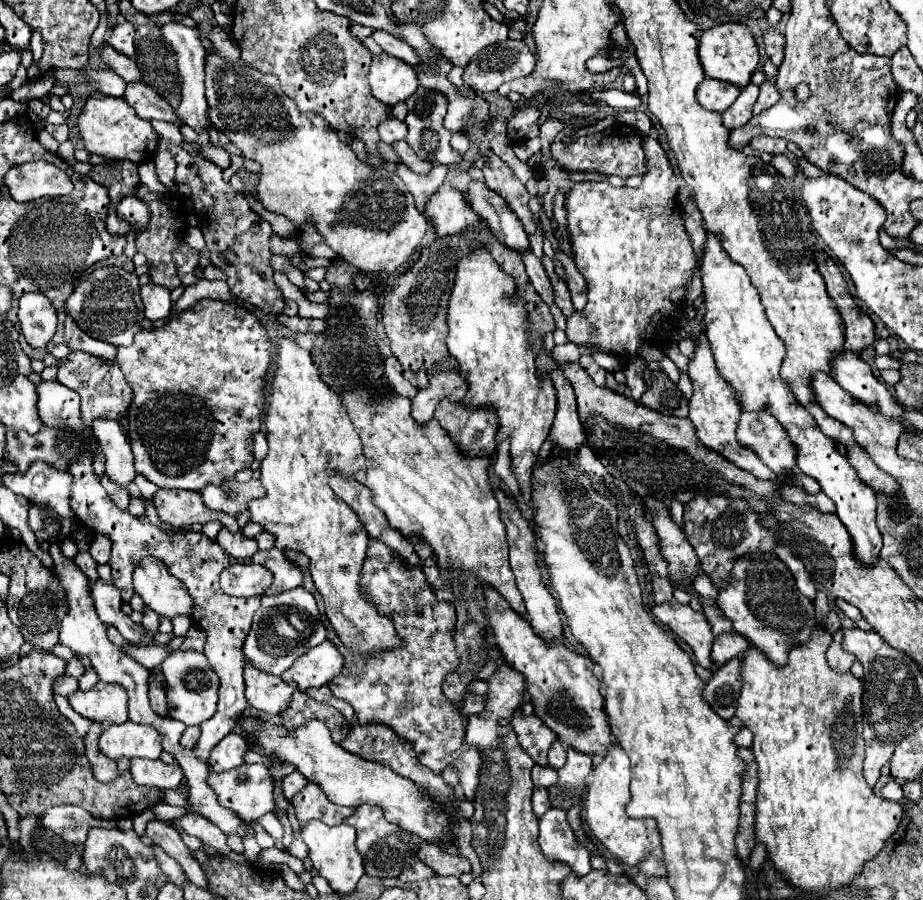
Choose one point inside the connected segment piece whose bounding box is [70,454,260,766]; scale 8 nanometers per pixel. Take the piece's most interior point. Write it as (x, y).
(190, 556)

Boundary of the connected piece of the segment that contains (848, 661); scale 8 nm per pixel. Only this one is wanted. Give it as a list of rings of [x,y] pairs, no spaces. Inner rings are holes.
[[[840,628],[836,634],[834,634],[834,640],[828,648],[828,664],[838,670],[838,672],[846,672],[850,670],[852,662],[854,662],[854,654],[848,654],[844,648],[842,648],[842,640],[844,640],[844,630]]]

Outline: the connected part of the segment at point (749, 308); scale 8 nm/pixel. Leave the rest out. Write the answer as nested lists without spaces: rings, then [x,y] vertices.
[[[708,234],[706,252],[702,258],[702,282],[706,296],[706,336],[716,360],[720,376],[734,388],[742,412],[766,412],[776,416],[784,426],[792,444],[796,446],[798,468],[816,478],[828,498],[836,502],[836,516],[852,534],[856,556],[864,564],[878,560],[882,548],[882,536],[876,528],[876,498],[870,486],[864,486],[856,478],[856,470],[846,456],[836,448],[836,442],[822,434],[816,420],[798,404],[790,388],[780,378],[780,366],[784,360],[784,344],[772,330],[764,306],[760,304],[758,290],[752,286],[744,268],[726,254],[718,238]]]

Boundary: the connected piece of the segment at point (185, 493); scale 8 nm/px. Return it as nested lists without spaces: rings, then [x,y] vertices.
[[[158,490],[154,496],[156,510],[160,518],[166,524],[172,526],[188,526],[188,524],[206,524],[212,520],[222,522],[228,530],[240,532],[240,526],[234,516],[218,512],[218,510],[208,510],[202,502],[202,496],[198,492],[190,490]]]

